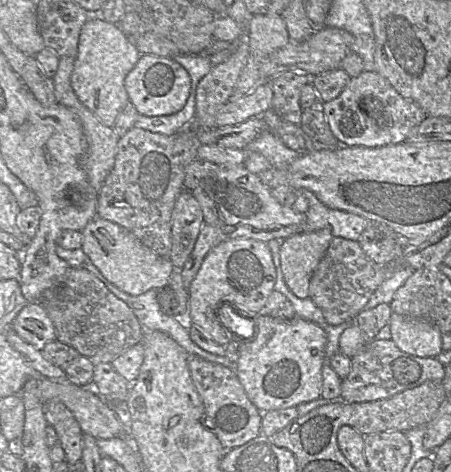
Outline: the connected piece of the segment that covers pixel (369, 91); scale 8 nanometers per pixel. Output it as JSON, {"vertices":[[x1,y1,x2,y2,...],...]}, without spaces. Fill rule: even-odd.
{"vertices":[[363,71,358,77,351,78,342,93,335,99,320,103,329,127,338,143,344,146,382,147,405,142,410,130,428,116,416,103,404,98,377,71]]}

